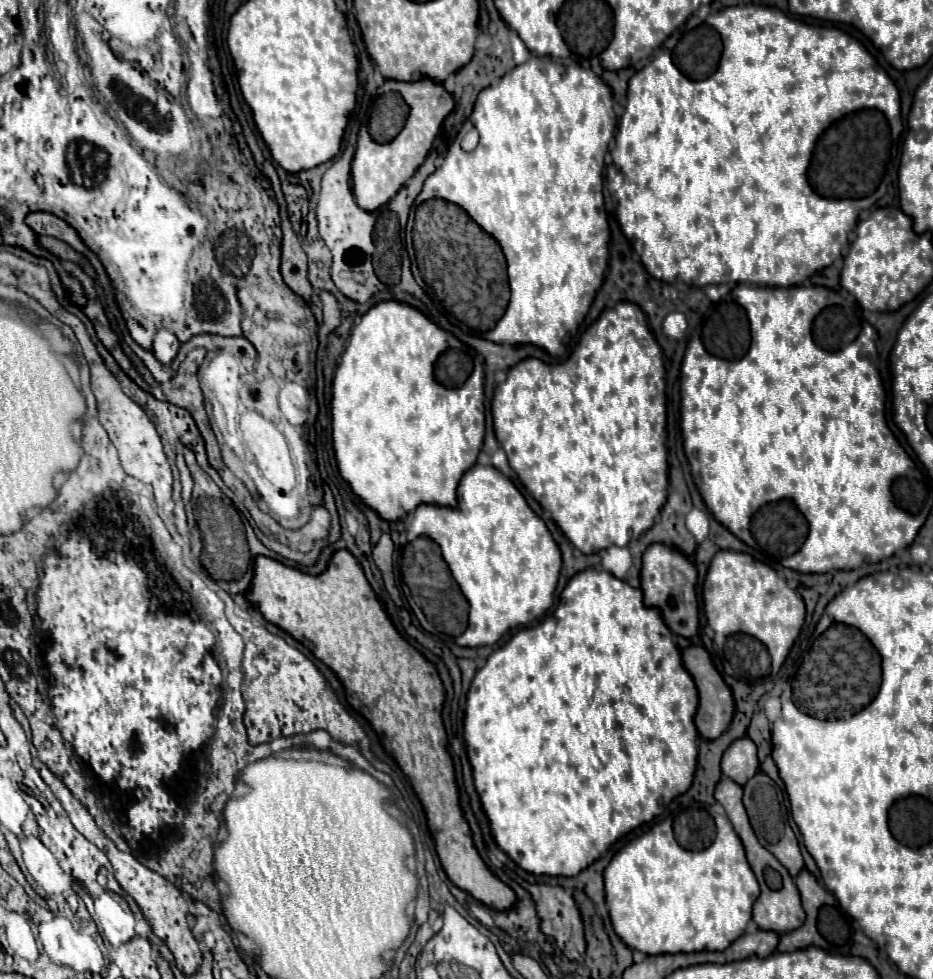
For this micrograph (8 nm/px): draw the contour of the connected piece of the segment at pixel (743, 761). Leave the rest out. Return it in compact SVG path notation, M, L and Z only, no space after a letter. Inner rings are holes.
M744 736L738 738L730 744L730 748L724 752L722 758L722 774L736 780L740 786L744 786L750 778L750 766L752 766L752 776L758 772L758 754L756 754L756 744ZM750 754L752 754L752 764L750 764Z

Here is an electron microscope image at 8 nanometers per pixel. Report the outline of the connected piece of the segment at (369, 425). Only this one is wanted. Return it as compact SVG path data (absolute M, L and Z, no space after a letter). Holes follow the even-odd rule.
M384 300L384 302L374 304L362 316L360 324L352 328L348 348L346 348L346 352L342 356L342 362L340 362L340 366L336 368L336 374L334 374L334 384L332 384L332 440L334 440L334 452L336 452L336 460L338 460L338 468L340 468L342 478L384 520L398 520L404 514L414 512L414 508L418 504L422 504L422 502L440 504L440 506L456 506L456 486L458 486L462 474L472 464L476 464L476 458L478 458L478 452L480 452L482 440L484 440L484 360L482 360L482 356L476 350L472 350L470 346L464 346L454 334L442 330L430 318L426 318L420 310L412 308L406 302ZM456 344L460 344L460 362L468 362L468 376L464 378L464 384L462 386L446 388L440 382L436 382L436 378L434 378L434 366L432 364L438 360L438 356L444 350L448 350L450 346L456 346Z

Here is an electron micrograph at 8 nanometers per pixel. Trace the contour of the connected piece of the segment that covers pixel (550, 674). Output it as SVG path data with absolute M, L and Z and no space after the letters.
M586 568L570 578L560 596L562 600L554 614L546 616L536 626L518 630L504 646L494 650L488 656L484 668L478 670L468 692L464 740L474 770L474 784L490 820L496 844L530 874L578 876L586 866L598 860L618 838L632 832L640 824L650 822L676 796L684 794L690 788L698 760L698 730L694 726L698 690L692 676L682 664L680 650L672 638L670 628L664 624L660 610L644 604L640 588L632 588L628 582L616 578L608 570Z

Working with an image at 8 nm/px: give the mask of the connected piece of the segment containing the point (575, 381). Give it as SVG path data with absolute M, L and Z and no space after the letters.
M618 302L614 308L606 308L602 314L600 314L600 318L598 318L590 328L587 328L586 331L582 334L580 338L580 344L572 350L569 358L559 363L547 364L546 362L542 362L542 360L538 360L538 358L526 358L526 360L522 360L522 362L518 362L516 366L512 366L510 370L508 370L508 378L504 380L504 382L500 382L498 386L496 386L496 392L494 392L494 398L492 398L492 416L494 416L494 432L496 432L496 438L498 438L498 442L502 444L502 448L504 448L504 452L506 452L506 456L508 456L508 462L510 462L510 466L514 468L514 472L520 476L520 480L522 480L522 484L532 492L532 496L540 502L540 506L542 508L546 508L546 510L550 510L550 514L552 514L552 518L556 520L556 524L558 524L558 528L570 538L570 542L580 550L580 552L584 552L584 554L592 554L592 552L600 552L600 550L604 550L604 548L610 548L610 546L628 546L628 544L632 544L632 542L636 542L638 540L638 536L642 534L642 532L646 532L652 524L654 524L654 518L656 518L656 514L660 512L660 508L664 506L664 502L666 502L666 488L668 488L668 452L666 452L666 412L667 412L667 398L666 392L664 392L664 388L666 388L666 380L664 380L664 364L662 364L662 350L660 350L660 346L658 346L658 342L656 342L656 338L652 336L652 332L650 332L650 328L648 328L648 322L646 322L646 316L644 316L644 312L640 310L640 306L638 304L634 304L634 302Z

